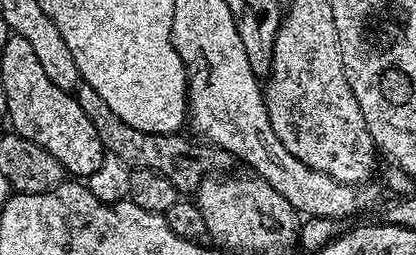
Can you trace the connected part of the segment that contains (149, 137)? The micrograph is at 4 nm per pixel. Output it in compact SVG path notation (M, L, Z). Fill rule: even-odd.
M84 84L78 85L75 97L79 108L83 108L83 112L87 115L87 120L91 120L95 132L99 132L99 140L108 153L119 156L131 168L154 170L159 172L159 176L167 176L167 180L171 180L171 184L175 184L175 188L179 192L185 192L185 190L193 192L200 186L203 171L201 171L200 164L192 158L193 146L184 138L184 133L139 132L139 128L131 128L131 124L119 120L119 116L115 116L115 112L111 112L111 108L107 108L103 96L99 96L99 92L95 92L95 88Z

